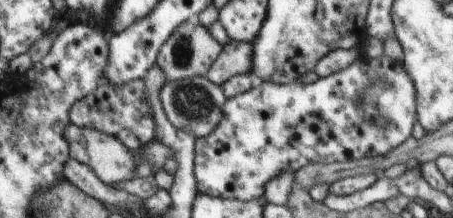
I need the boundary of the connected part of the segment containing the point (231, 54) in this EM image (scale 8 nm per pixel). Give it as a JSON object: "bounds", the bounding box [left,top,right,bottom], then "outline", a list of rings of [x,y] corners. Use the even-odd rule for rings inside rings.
{"bounds":[205,40,253,86],"outline":[[[230,40],[223,46],[220,55],[205,75],[210,81],[221,86],[235,75],[252,76],[253,43],[251,41]]]}

